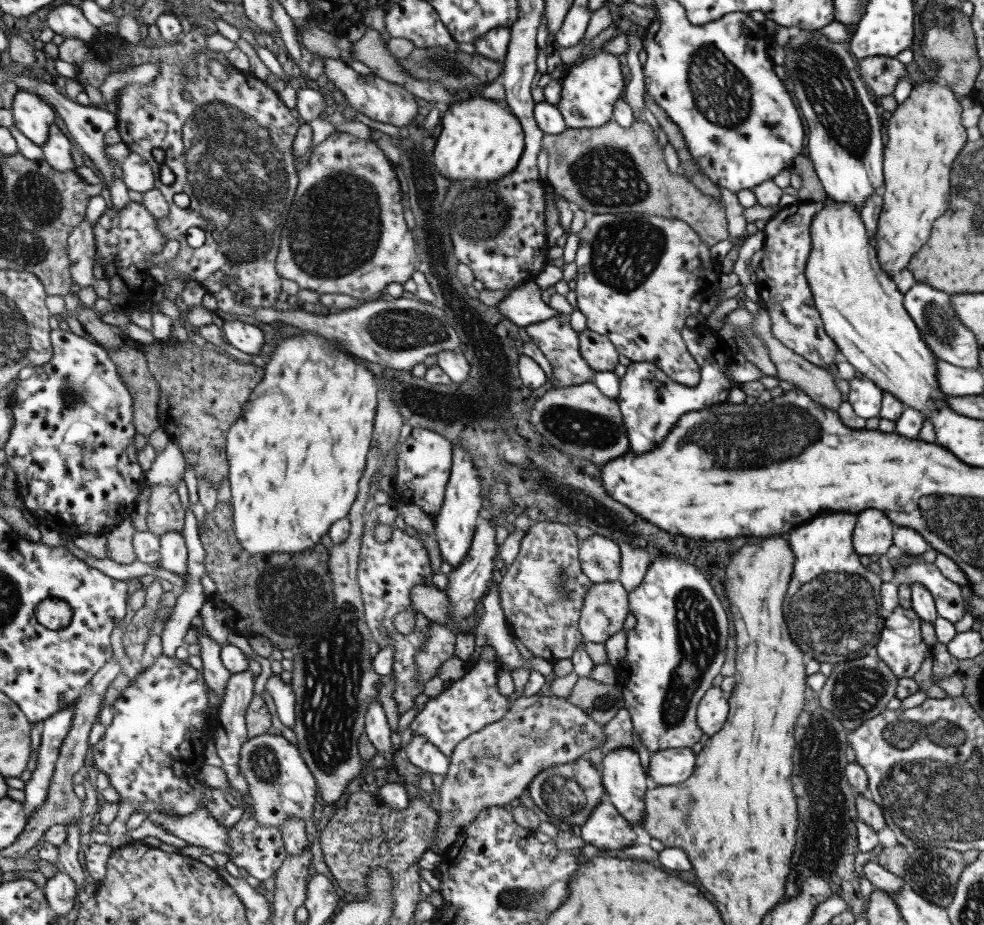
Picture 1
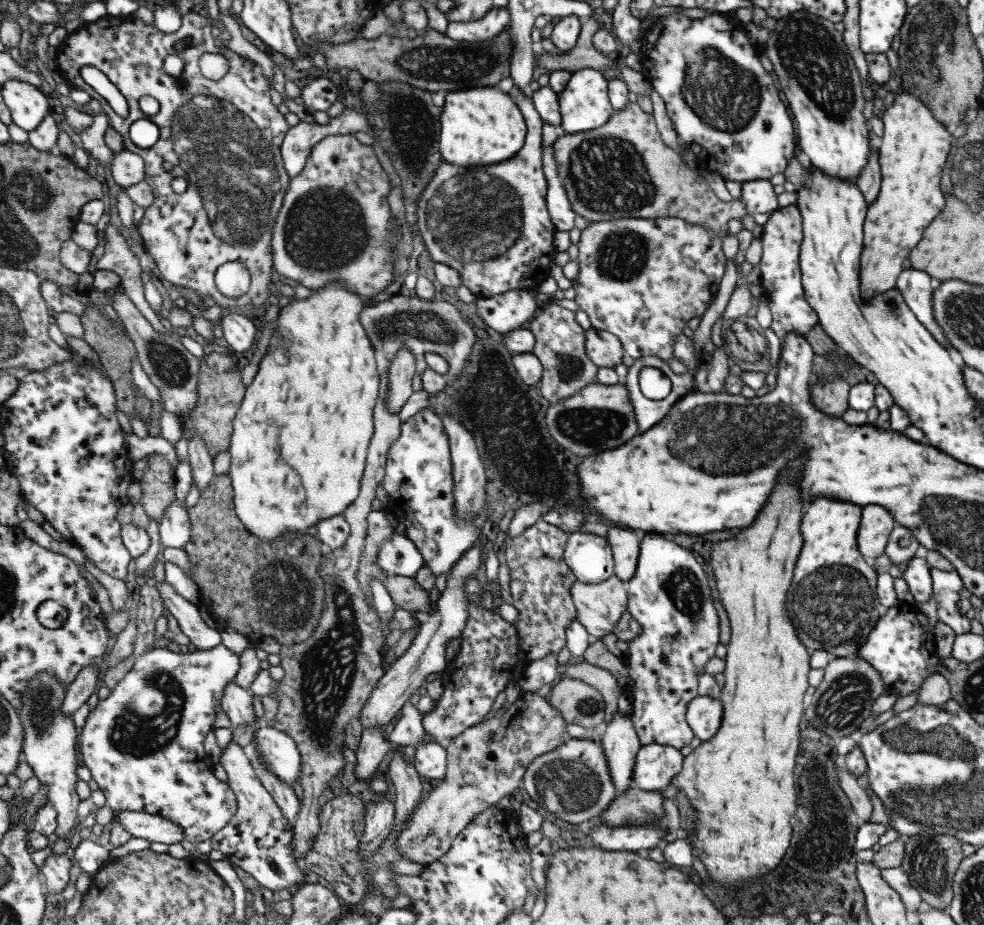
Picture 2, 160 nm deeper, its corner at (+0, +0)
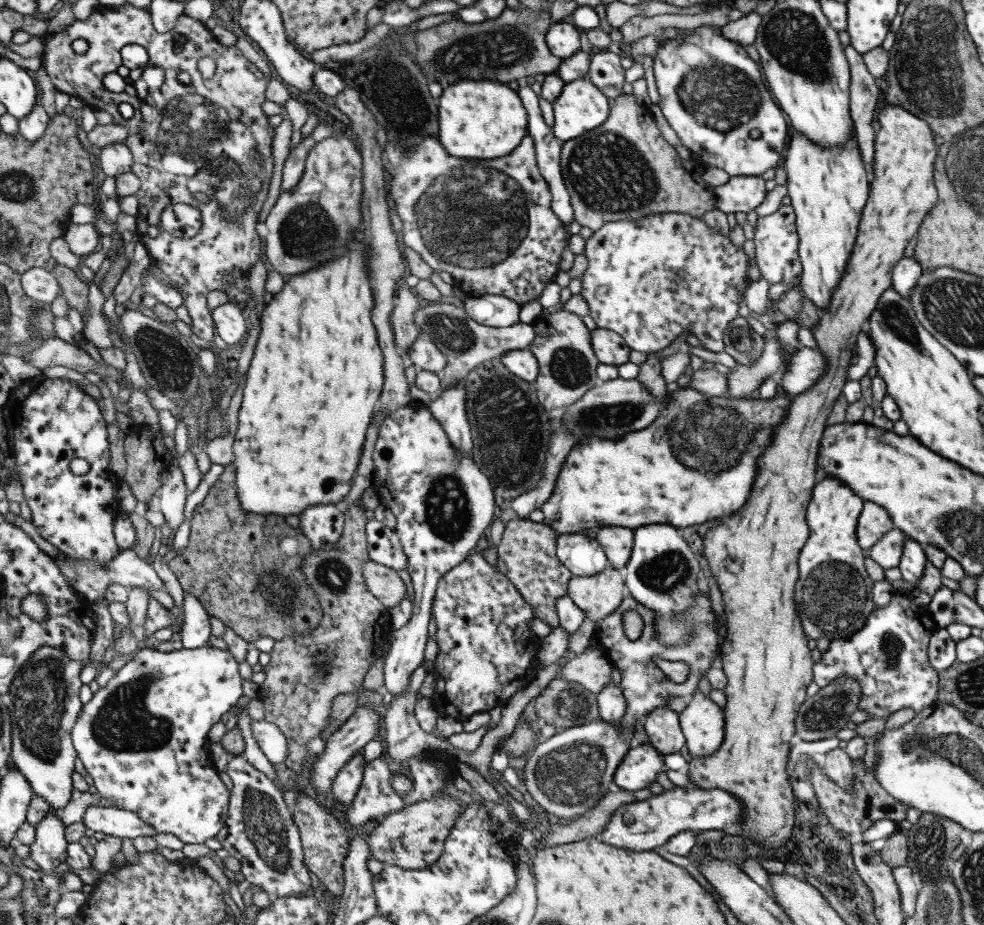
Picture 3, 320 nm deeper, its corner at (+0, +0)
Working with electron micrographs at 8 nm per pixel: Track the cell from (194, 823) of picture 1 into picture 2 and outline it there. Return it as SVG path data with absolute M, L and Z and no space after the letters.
M121 811L120 813L113 812L113 817L135 838L145 838L150 842L162 842L167 845L186 839L183 826L158 814Z

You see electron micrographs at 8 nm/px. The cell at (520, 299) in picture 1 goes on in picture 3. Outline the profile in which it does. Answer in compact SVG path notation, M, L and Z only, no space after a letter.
M497 295L475 298L466 296L462 301L462 309L471 320L493 328L515 324L518 321L519 308L520 306L513 300Z

